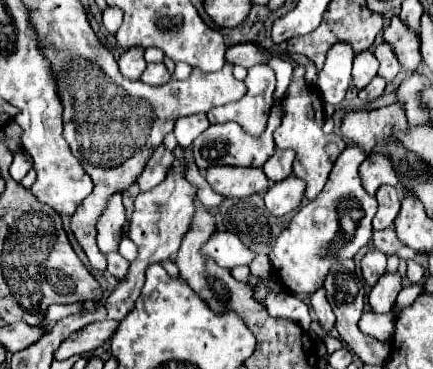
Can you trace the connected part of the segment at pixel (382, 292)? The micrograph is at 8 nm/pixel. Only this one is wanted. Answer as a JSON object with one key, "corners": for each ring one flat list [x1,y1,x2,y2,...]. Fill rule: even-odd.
{"corners":[[383,274,369,294,371,312,375,312,375,314,391,312,393,306,395,306,395,298,397,298,401,288,403,286,401,286,401,276,399,274]]}

